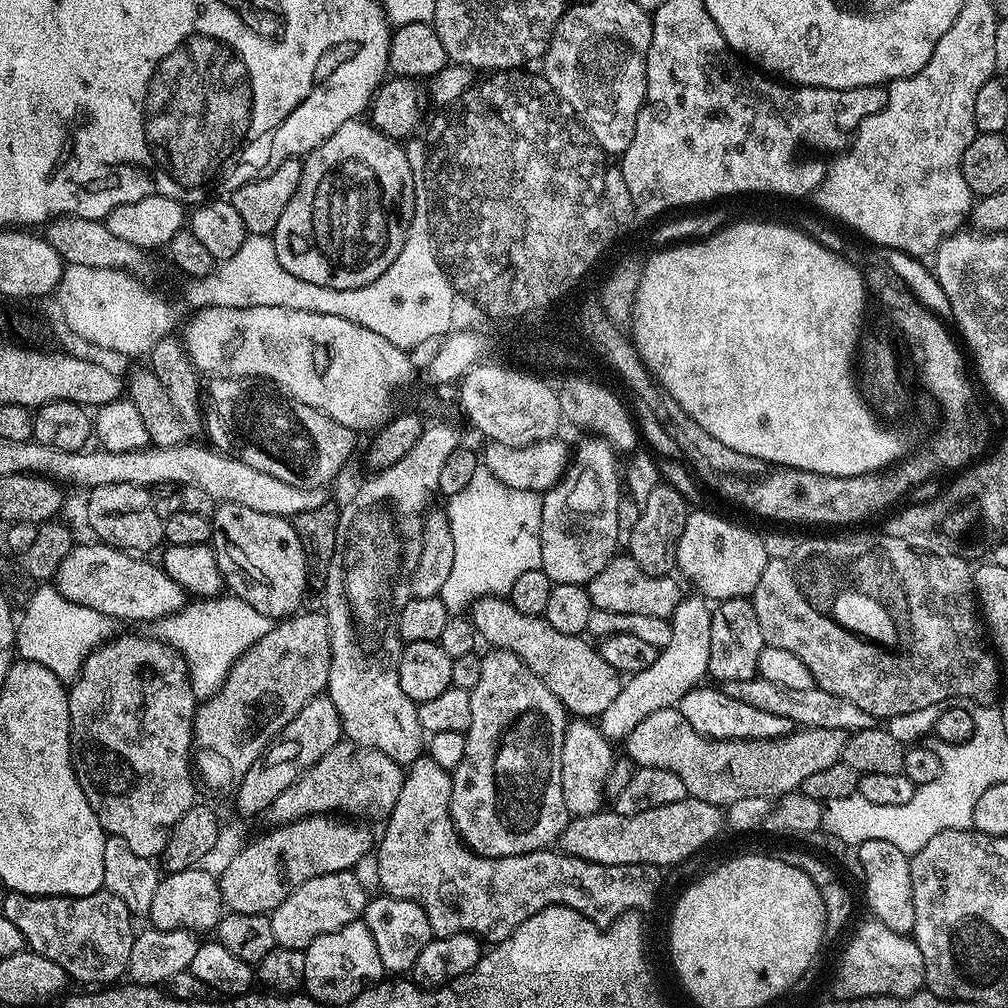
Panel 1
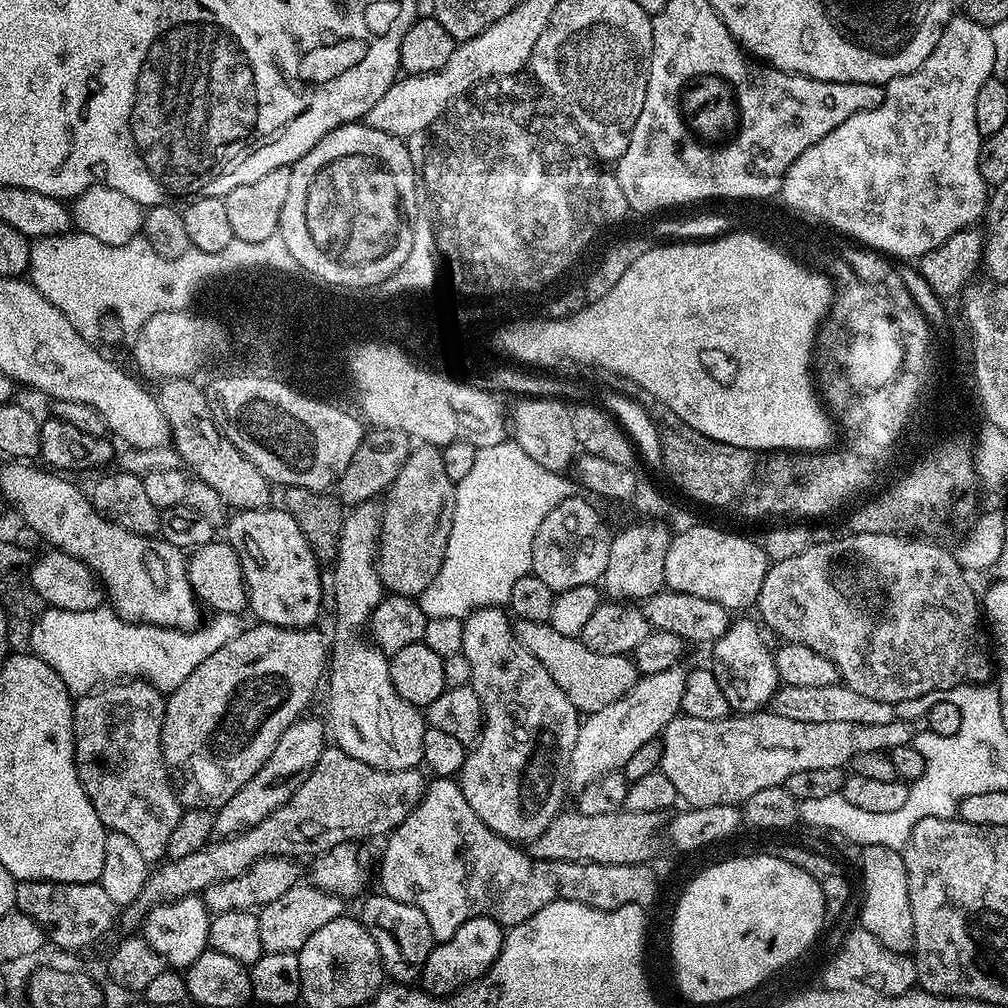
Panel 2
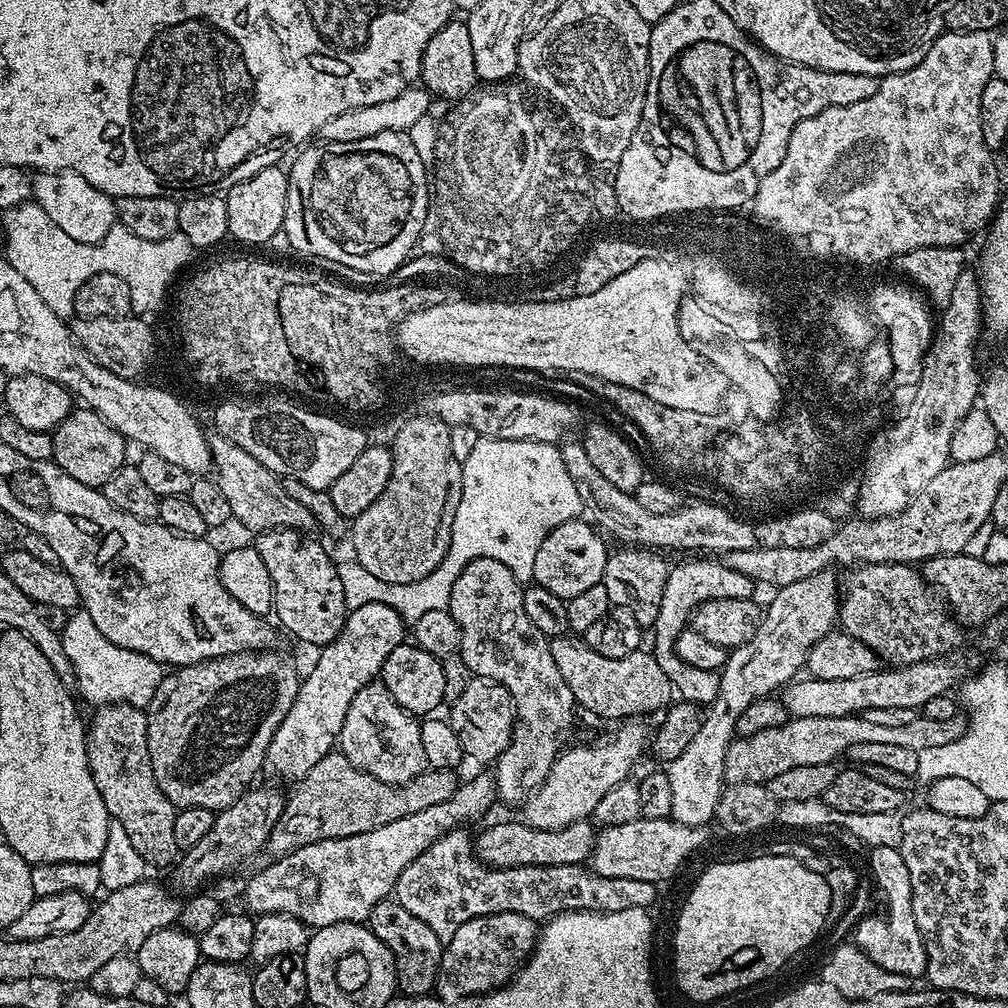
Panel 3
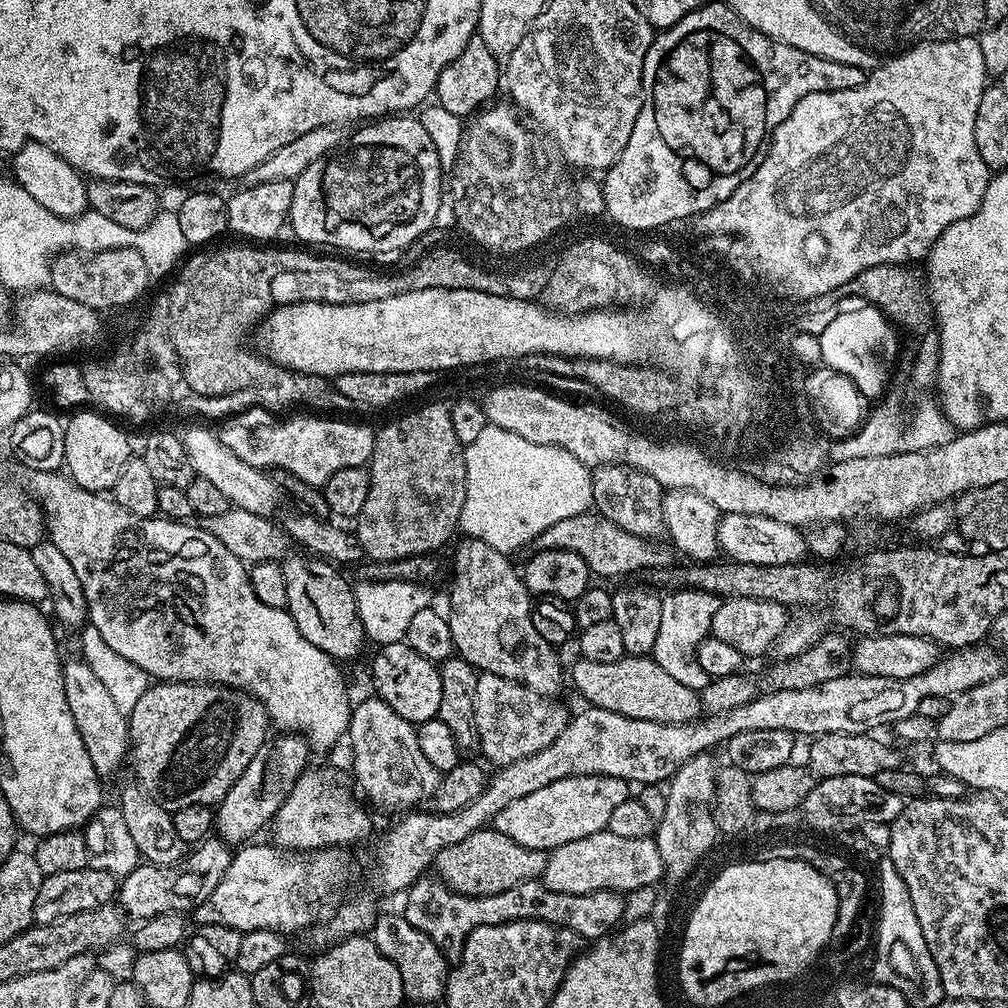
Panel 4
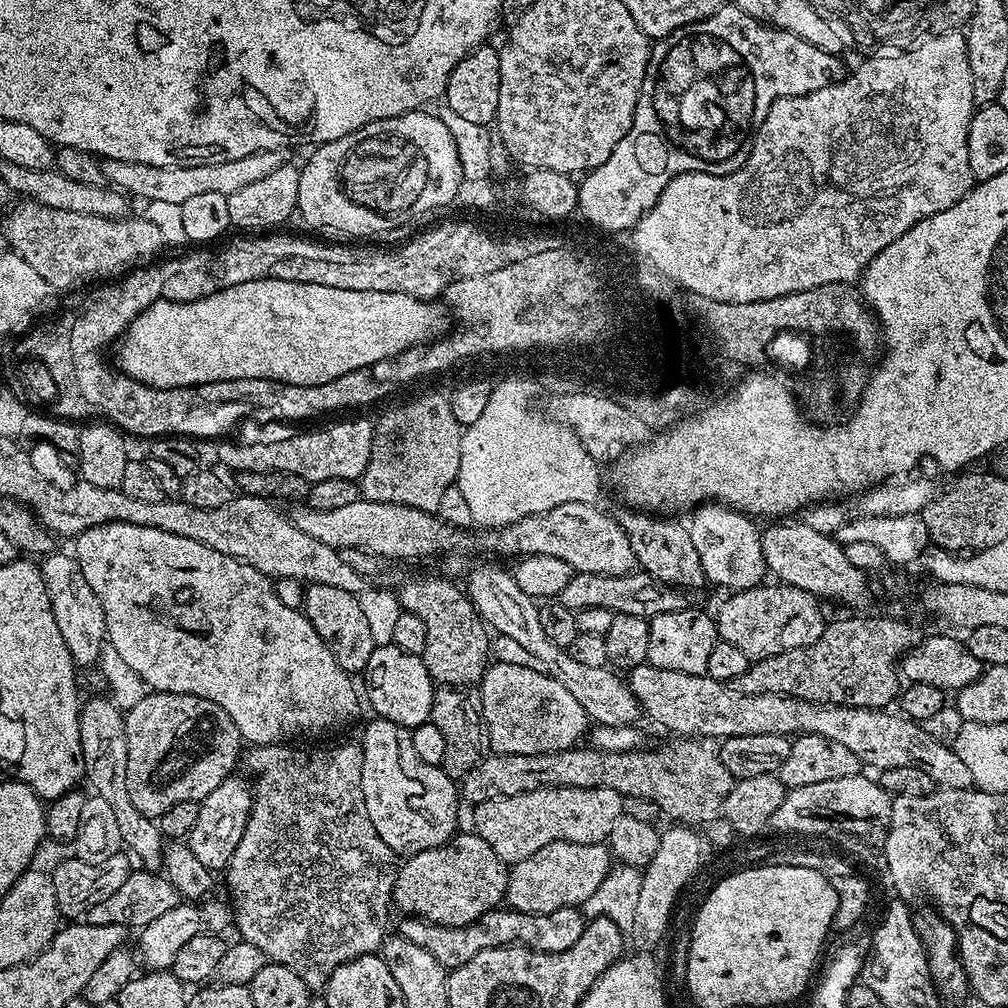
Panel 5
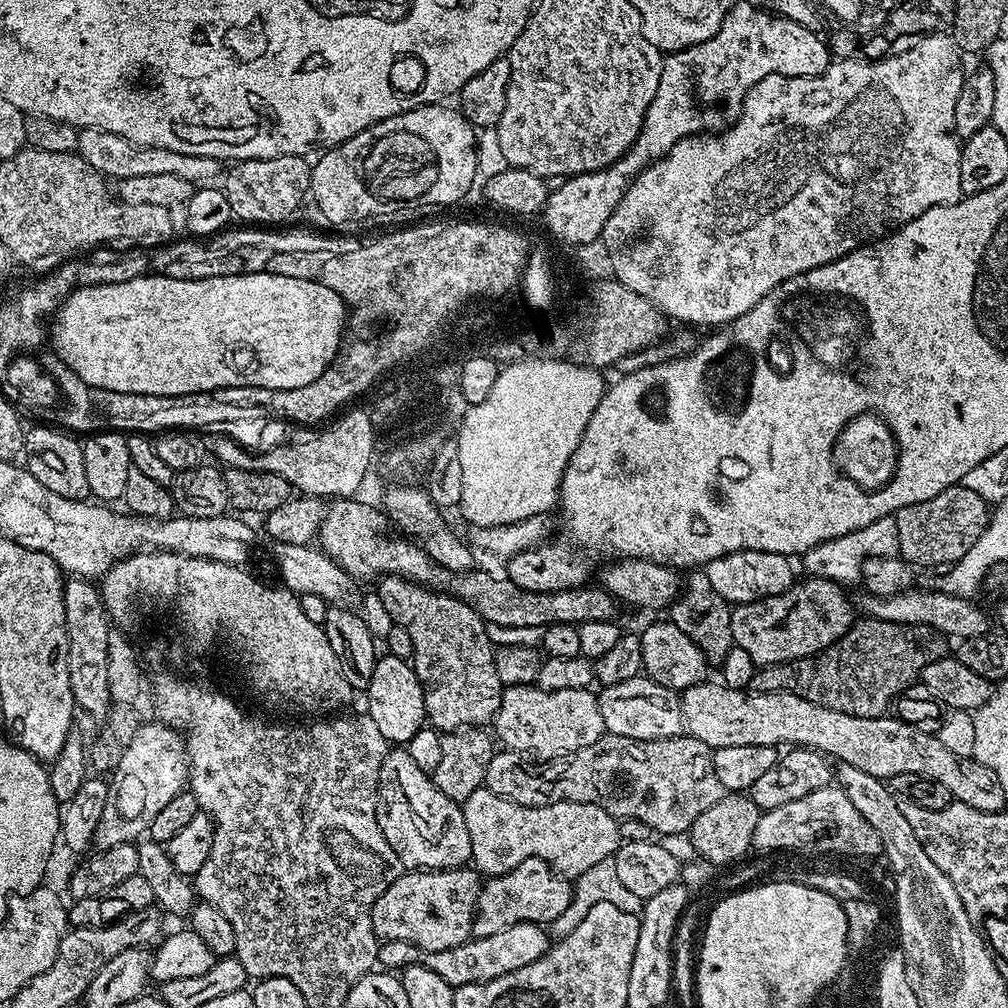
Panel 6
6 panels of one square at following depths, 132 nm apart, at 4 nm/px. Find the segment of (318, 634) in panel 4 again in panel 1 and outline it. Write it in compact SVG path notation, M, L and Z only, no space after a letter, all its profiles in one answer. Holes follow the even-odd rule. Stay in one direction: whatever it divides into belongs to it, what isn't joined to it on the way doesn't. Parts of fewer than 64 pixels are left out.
M220 504L211 521L210 546L216 551L227 587L240 599L250 602L258 614L287 618L299 613L309 586L308 567L295 523L287 516L258 514L250 506L237 504Z

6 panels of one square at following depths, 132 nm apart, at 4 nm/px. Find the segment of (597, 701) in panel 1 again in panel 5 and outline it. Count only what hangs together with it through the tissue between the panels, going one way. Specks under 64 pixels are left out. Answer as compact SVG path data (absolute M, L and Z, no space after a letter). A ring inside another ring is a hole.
M650 663L639 664L637 668L627 673L626 683L634 698L640 703L640 711L645 717L649 716L656 724L661 724L668 732L676 732L680 738L703 738L708 742L728 740L731 736L748 734L776 734L778 736L795 737L797 734L809 736L818 734L822 738L830 738L846 746L851 753L859 758L861 765L868 764L875 770L893 768L894 766L918 766L918 770L926 770L930 778L941 789L973 787L972 775L966 767L966 762L958 758L955 747L934 742L930 734L917 721L909 720L903 715L891 716L891 711L874 708L840 708L836 704L811 704L805 700L795 700L793 696L774 696L764 694L758 696L742 696L732 691L727 684L719 684L707 674L695 676L682 674L678 670L662 670Z

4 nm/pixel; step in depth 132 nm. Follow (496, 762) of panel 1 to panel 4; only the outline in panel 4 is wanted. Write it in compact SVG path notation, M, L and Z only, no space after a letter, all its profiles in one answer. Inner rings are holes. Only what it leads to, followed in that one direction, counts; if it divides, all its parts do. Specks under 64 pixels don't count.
M469 536L457 539L456 553L452 556L452 564L456 567L456 577L452 580L452 589L448 592L448 608L446 615L453 649L466 662L470 662L480 672L498 674L507 680L518 682L539 696L556 698L560 692L560 660L556 657L557 649L538 630L534 630L532 621L533 597L524 585L524 577L511 564L505 553L494 550L481 540Z

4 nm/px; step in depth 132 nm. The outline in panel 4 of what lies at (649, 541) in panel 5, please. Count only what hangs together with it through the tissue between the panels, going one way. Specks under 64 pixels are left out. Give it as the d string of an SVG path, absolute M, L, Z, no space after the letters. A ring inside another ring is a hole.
M599 464L591 474L592 503L599 515L622 530L630 530L630 534L638 534L638 538L655 540L665 535L662 489L654 477L625 464Z

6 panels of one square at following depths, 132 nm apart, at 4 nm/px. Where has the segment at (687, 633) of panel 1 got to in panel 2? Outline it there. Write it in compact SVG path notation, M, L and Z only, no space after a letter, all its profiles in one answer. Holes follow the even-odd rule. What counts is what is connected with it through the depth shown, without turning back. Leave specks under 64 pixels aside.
M677 666L662 670L662 674L640 676L634 687L618 698L618 702L610 702L610 706L602 706L602 710L583 717L568 767L568 783L573 789L582 789L606 774L621 771L642 745L657 739L664 727L675 716L681 715L682 694L688 677L688 672L682 669Z

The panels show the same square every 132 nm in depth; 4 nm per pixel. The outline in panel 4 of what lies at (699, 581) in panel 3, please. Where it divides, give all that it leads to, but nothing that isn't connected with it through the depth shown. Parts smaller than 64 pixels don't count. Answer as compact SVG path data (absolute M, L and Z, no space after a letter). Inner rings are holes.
M681 588L672 590L662 599L662 619L658 625L658 638L654 641L652 659L677 680L682 686L700 693L708 684L709 677L702 666L698 666L698 646L710 635L714 614L718 611L721 597L710 594L701 588Z

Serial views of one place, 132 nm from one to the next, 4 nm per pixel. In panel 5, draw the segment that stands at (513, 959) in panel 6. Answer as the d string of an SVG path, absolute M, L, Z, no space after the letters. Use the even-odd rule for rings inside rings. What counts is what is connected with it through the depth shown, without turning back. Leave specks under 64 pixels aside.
M507 906L490 910L482 914L482 918L457 928L446 928L415 918L404 918L401 921L400 928L398 928L399 935L410 938L410 942L422 946L422 950L434 954L434 958L438 958L440 965L449 970L458 966L466 966L466 962L470 962L474 954L482 954L482 950L513 946L533 948L535 952L570 950L570 946L574 946L574 942L582 938L586 923L583 911L579 907L563 908L546 914L530 914L529 912L516 912Z

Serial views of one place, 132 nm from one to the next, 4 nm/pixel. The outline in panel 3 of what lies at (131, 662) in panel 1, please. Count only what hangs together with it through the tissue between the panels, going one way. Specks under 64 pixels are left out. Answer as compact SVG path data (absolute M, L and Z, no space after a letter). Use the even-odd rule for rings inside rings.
M101 704L93 712L96 713L93 714L92 721L89 719L86 724L88 765L90 766L90 774L94 778L94 786L98 786L98 794L102 794L102 802L106 802L106 810L108 811L109 817L118 822L122 822L122 827L126 829L126 835L130 837L130 842L134 845L134 850L138 850L138 854L142 854L145 865L152 866L152 864L157 864L160 868L166 867L168 863L171 865L178 856L178 849L174 842L174 818L178 809L176 805L168 801L166 794L162 794L162 790L154 778L154 766L150 762L150 750L148 749L148 718L145 709L135 708L129 704Z

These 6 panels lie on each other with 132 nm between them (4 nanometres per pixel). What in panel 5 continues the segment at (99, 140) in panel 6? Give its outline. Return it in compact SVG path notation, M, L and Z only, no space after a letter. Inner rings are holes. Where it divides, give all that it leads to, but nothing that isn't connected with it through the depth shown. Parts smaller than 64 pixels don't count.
M262 150L254 154L246 154L246 158L234 158L217 164L202 164L199 162L174 162L170 166L148 166L142 162L122 162L121 160L104 160L103 170L107 183L114 189L134 198L137 196L141 202L153 200L154 202L190 202L190 198L198 198L198 194L222 194L229 196L236 190L243 190L254 182L262 182L262 178L270 178L274 170L278 170L282 163L280 152L274 150Z

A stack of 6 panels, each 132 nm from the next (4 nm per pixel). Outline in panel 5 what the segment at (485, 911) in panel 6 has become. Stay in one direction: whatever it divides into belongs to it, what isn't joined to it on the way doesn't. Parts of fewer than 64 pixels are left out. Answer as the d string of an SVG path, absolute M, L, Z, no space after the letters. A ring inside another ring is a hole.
M565 840L550 842L550 846L534 850L530 858L511 865L504 899L507 907L530 914L583 906L586 898L602 886L613 867L614 857L604 844L571 844Z

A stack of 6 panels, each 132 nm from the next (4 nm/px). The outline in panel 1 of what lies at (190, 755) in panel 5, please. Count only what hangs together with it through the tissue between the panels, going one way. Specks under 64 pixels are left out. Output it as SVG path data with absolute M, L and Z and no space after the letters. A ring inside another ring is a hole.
M304 610L273 623L272 629L233 664L219 685L220 692L197 707L195 775L212 788L239 785L246 770L264 755L290 718L327 689L331 657L330 626L323 611Z

